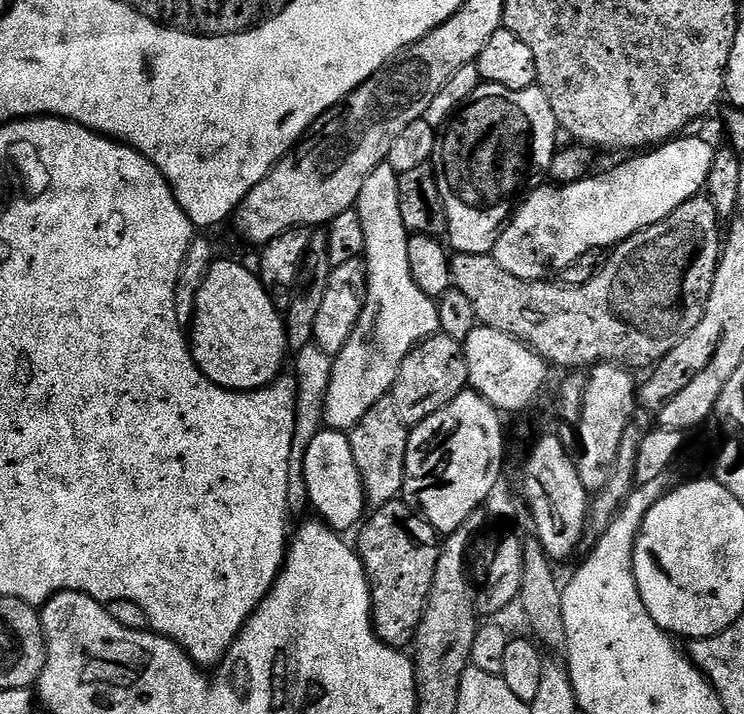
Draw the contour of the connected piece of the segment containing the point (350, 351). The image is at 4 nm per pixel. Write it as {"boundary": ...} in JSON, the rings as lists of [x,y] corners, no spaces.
{"boundary":[[[385,162],[376,167],[374,174],[370,174],[370,178],[366,178],[366,182],[362,185],[362,194],[358,194],[358,202],[356,203],[355,210],[362,218],[362,230],[366,234],[366,250],[364,251],[362,259],[368,271],[368,293],[364,299],[362,314],[358,318],[358,326],[354,326],[354,334],[350,334],[350,342],[346,342],[344,349],[342,349],[332,361],[332,373],[329,376],[328,389],[325,392],[323,411],[323,419],[326,421],[327,427],[332,430],[350,430],[362,417],[364,417],[366,410],[370,410],[370,406],[374,406],[379,400],[385,399],[392,391],[392,384],[396,381],[396,375],[400,369],[400,364],[406,358],[406,354],[410,354],[410,350],[415,348],[421,340],[427,340],[428,337],[435,336],[440,332],[437,301],[433,299],[433,297],[427,296],[422,290],[418,290],[418,282],[414,282],[414,278],[410,274],[410,257],[406,254],[406,246],[408,245],[410,233],[407,226],[402,222],[402,206],[398,206],[399,181],[400,178],[398,173]]]}

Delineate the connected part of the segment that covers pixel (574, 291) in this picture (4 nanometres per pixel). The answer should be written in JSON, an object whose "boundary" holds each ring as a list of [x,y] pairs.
{"boundary":[[[701,194],[678,206],[662,222],[615,245],[610,252],[612,257],[604,260],[596,276],[584,285],[514,278],[514,274],[506,274],[498,266],[495,255],[465,252],[451,257],[452,282],[456,290],[470,298],[481,325],[524,341],[549,365],[568,368],[564,370],[584,370],[598,364],[618,364],[629,370],[651,369],[702,322],[708,301],[713,299],[712,283],[722,247],[720,223],[720,213],[707,195]]]}

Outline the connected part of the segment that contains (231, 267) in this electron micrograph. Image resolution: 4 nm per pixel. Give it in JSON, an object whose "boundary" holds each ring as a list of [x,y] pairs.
{"boundary":[[[218,258],[210,266],[210,274],[206,274],[206,282],[202,282],[202,290],[198,292],[196,314],[190,325],[190,347],[202,374],[210,378],[210,382],[232,392],[253,392],[268,387],[283,373],[280,371],[284,368],[284,359],[290,356],[284,316],[281,309],[274,306],[259,275],[253,269],[251,272],[243,268],[236,260],[224,258]]]}

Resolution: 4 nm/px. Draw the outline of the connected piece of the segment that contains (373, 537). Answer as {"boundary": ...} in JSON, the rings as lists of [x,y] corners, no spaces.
{"boundary":[[[400,498],[375,509],[363,521],[359,532],[358,555],[364,563],[368,586],[372,589],[372,626],[376,637],[392,648],[407,649],[416,639],[416,631],[422,622],[422,614],[426,610],[430,586],[434,582],[434,570],[438,566],[440,557],[441,537],[411,503]]]}

